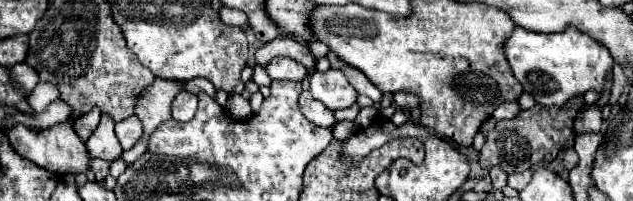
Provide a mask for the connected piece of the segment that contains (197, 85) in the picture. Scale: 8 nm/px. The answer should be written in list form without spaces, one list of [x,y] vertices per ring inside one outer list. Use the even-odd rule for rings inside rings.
[[[193,79],[193,81],[185,81],[185,91],[205,91],[207,95],[215,95],[215,87],[207,81],[207,79]]]

